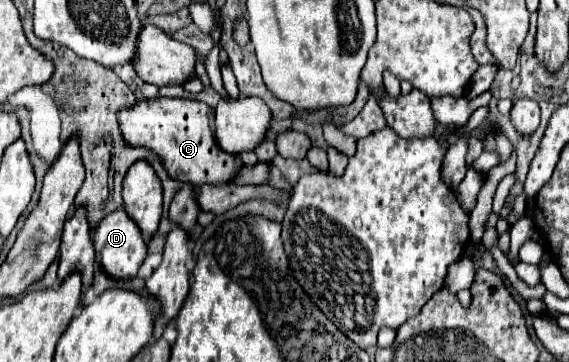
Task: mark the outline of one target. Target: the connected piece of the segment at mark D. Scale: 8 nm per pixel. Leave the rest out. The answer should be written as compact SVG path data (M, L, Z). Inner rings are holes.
M124 208L108 214L108 218L104 218L96 226L92 238L94 238L94 248L98 254L100 266L108 276L112 276L112 278L134 278L138 274L138 268L148 254L148 246L144 242L144 236L140 234L140 228L136 226L136 222L132 222L132 218L128 218Z

